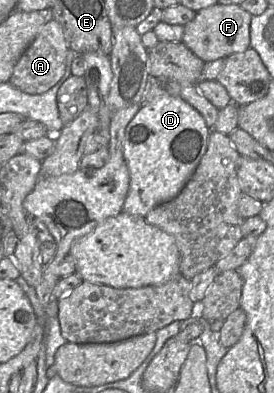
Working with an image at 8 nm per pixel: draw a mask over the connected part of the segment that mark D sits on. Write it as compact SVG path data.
M164 96L142 104L124 133L129 190L123 212L145 217L154 207L174 199L204 155L210 131L201 114L179 97Z

